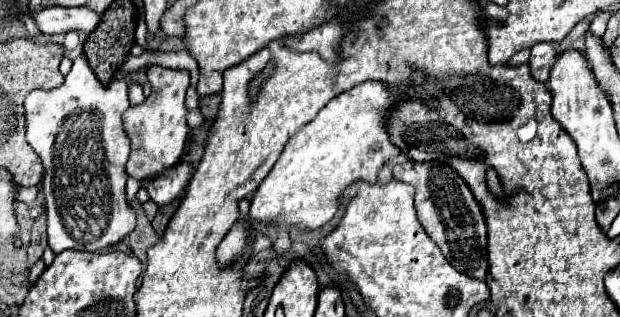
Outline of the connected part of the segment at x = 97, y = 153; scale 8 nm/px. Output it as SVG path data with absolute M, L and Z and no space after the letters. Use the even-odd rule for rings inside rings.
M80 55L66 81L58 89L38 89L26 97L26 137L34 151L40 155L46 175L42 179L42 193L46 197L48 213L48 245L54 253L66 249L76 251L98 251L122 241L136 227L136 213L130 207L124 187L126 171L124 165L130 155L130 139L122 129L122 113L130 107L128 85L124 81L110 81L102 85L90 69L84 55Z

